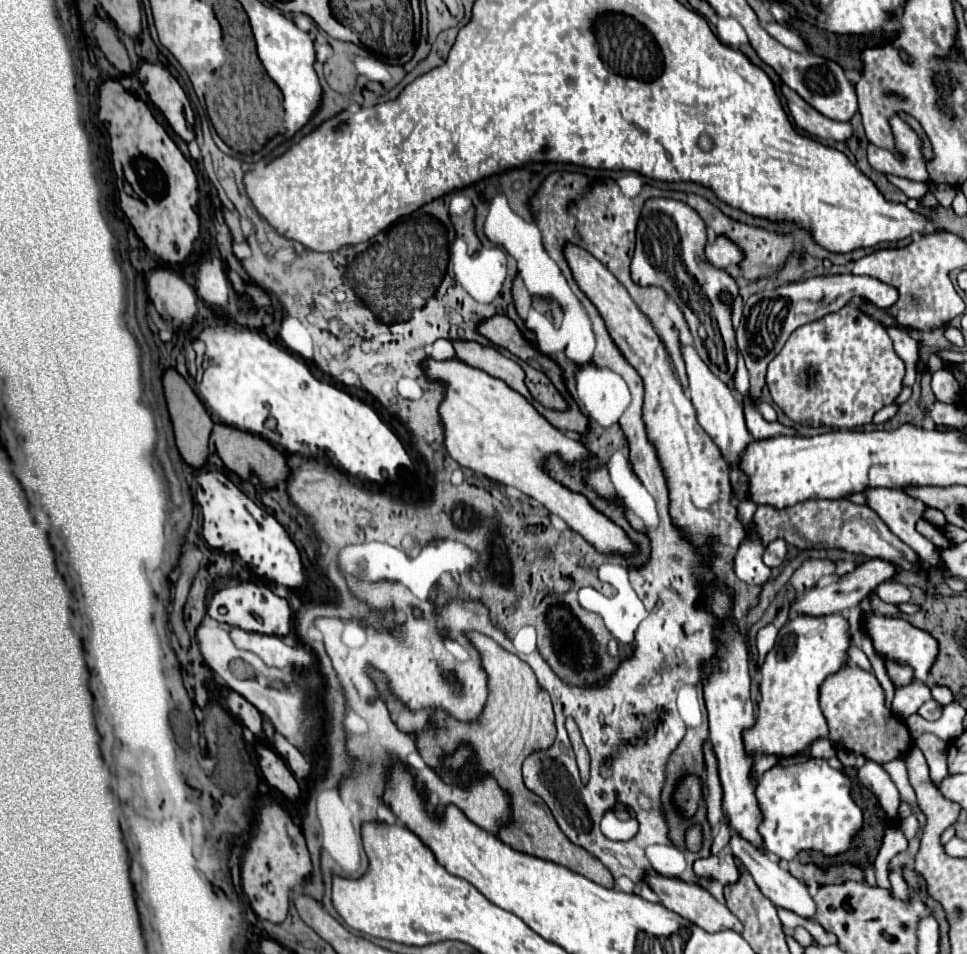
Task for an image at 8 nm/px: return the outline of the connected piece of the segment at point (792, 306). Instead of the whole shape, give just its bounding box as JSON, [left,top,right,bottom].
[736,275,898,399]

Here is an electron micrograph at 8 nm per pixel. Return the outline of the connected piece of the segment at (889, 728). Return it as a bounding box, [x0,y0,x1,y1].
[820,665,912,763]

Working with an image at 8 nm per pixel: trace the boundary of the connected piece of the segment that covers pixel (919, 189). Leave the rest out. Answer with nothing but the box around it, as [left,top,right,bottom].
[888,175,928,197]

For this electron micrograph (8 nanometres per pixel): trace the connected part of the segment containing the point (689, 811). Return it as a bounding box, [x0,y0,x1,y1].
[674,775,702,817]

